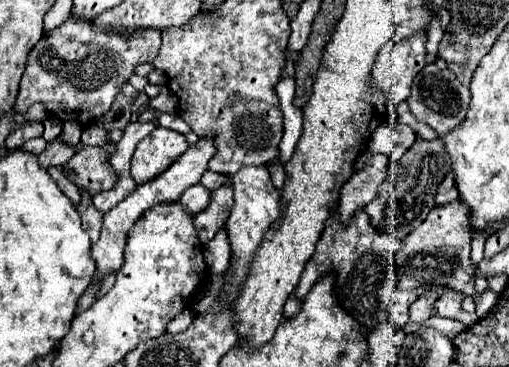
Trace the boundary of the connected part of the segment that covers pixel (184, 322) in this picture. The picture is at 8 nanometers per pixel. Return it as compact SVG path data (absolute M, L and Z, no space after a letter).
M187 308L187 310L185 310L183 314L179 314L173 322L169 322L167 332L171 332L171 334L179 334L179 332L183 332L185 328L189 328L191 322L193 322L193 314L191 314L191 310Z

